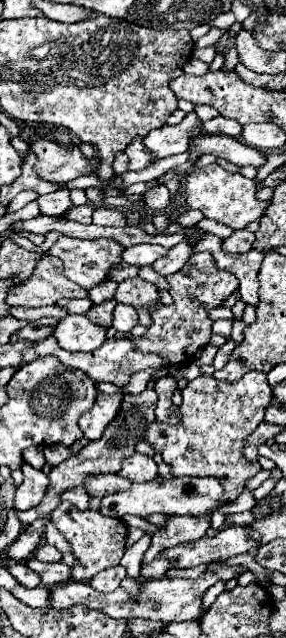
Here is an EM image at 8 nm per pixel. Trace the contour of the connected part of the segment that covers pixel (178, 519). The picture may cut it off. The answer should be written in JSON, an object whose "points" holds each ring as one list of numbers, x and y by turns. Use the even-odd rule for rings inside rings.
{"points":[[168,515,166,525,160,527,152,535,152,545,148,547,144,555,144,563,152,561,160,551,174,547,176,543,184,541,196,541,206,535,210,529,210,515,194,517,194,515]]}

